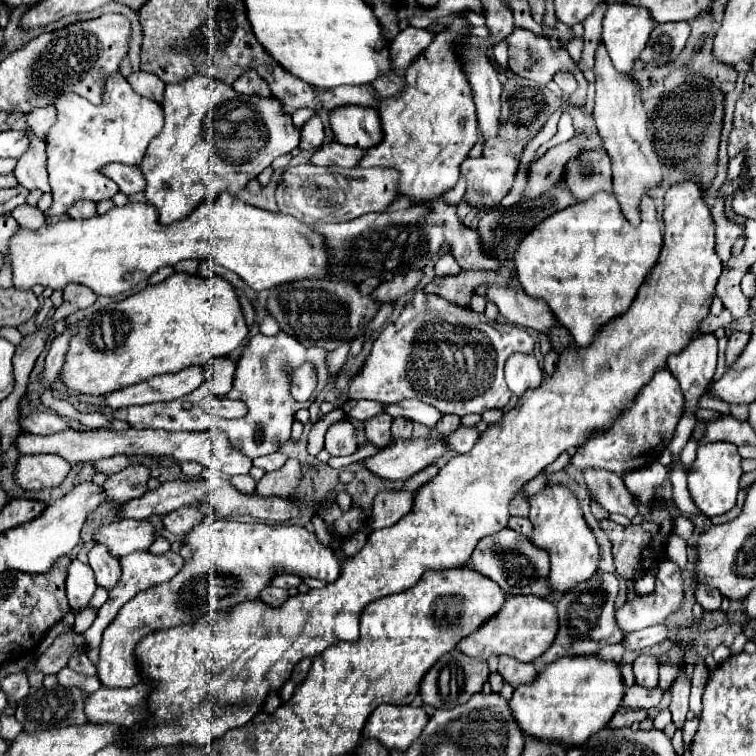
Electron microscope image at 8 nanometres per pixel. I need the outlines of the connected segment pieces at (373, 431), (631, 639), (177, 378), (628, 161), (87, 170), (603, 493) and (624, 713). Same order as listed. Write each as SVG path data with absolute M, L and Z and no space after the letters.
M381 413L379 417L373 417L373 419L365 421L367 441L377 445L377 447L385 447L385 445L393 443L391 421L393 421L393 417L387 417L387 413Z
M653 625L653 627L647 627L647 629L641 629L641 631L635 631L635 633L627 633L625 635L625 645L627 649L631 651L643 651L643 649L649 649L665 639L669 639L669 627L667 625Z
M193 365L187 369L181 369L179 373L171 375L157 375L149 381L131 385L127 389L113 391L107 395L105 405L111 409L131 407L131 405L149 405L149 403L161 403L179 399L183 395L189 395L205 381L205 367Z
M599 43L599 49L595 53L593 71L595 71L595 85L597 85L597 89L595 89L595 125L597 125L597 133L605 139L605 149L607 149L611 161L613 161L613 193L617 195L625 217L633 225L639 225L639 209L637 207L639 207L641 195L649 187L659 185L661 179L663 179L661 161L653 151L651 135L649 135L649 129L647 129L647 113L645 113L643 101L641 101L641 85L629 73L619 73L617 69L613 69L611 59L607 57L607 49L603 49L603 43Z
M115 75L107 81L101 105L93 105L91 101L75 93L63 93L57 97L55 107L57 107L57 123L51 127L47 135L47 171L49 171L49 183L53 189L53 205L45 215L65 215L67 209L81 199L91 199L95 203L103 199L111 199L119 191L119 187L101 173L101 167L111 161L139 165L145 157L147 145L163 129L161 105L137 95L123 75Z
M583 471L585 485L593 503L601 505L609 513L619 513L625 517L635 517L639 513L635 497L627 491L621 477L607 471Z
M619 709L613 719L609 721L609 727L629 727L635 721L643 721L647 717L645 709Z

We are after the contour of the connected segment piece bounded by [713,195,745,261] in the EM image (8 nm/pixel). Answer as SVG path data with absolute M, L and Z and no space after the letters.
M723 195L715 197L713 219L715 219L715 225L717 225L717 255L719 255L721 261L729 261L729 257L733 253L733 243L737 241L737 237L741 237L745 233L745 229L743 229L745 225L735 223L725 215Z

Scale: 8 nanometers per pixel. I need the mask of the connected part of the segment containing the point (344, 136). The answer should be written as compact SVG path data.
M347 105L331 111L329 117L335 139L343 145L371 149L383 141L383 129L379 125L379 113L373 107Z

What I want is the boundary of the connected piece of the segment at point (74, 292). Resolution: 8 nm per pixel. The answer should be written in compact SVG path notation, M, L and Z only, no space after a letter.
M71 283L71 285L67 285L67 287L63 289L63 301L65 301L65 303L63 303L59 309L55 309L53 319L55 319L55 321L65 319L65 317L69 317L69 315L75 313L75 311L93 305L95 299L97 299L97 295L91 293L87 287L77 285L77 283Z

